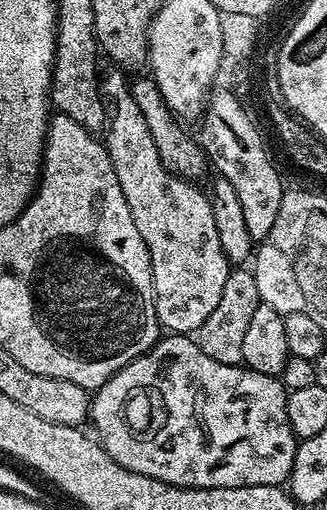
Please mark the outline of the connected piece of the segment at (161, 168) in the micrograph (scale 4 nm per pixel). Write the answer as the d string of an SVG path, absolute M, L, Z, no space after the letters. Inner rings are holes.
M126 84L106 90L105 97L109 102L109 120L105 126L107 153L111 157L113 171L117 171L117 183L121 183L121 195L125 195L133 219L141 231L141 239L145 239L147 249L151 253L157 319L168 334L194 334L201 327L201 323L205 323L205 319L209 319L209 314L216 309L217 302L221 300L221 290L225 287L225 279L229 279L233 268L232 262L227 260L225 251L221 251L221 239L217 239L211 198L195 186L198 184L192 183L186 177L178 177L165 167L157 151L157 143L153 143L153 135L149 135L145 115L141 115L141 107L137 107L137 99Z

